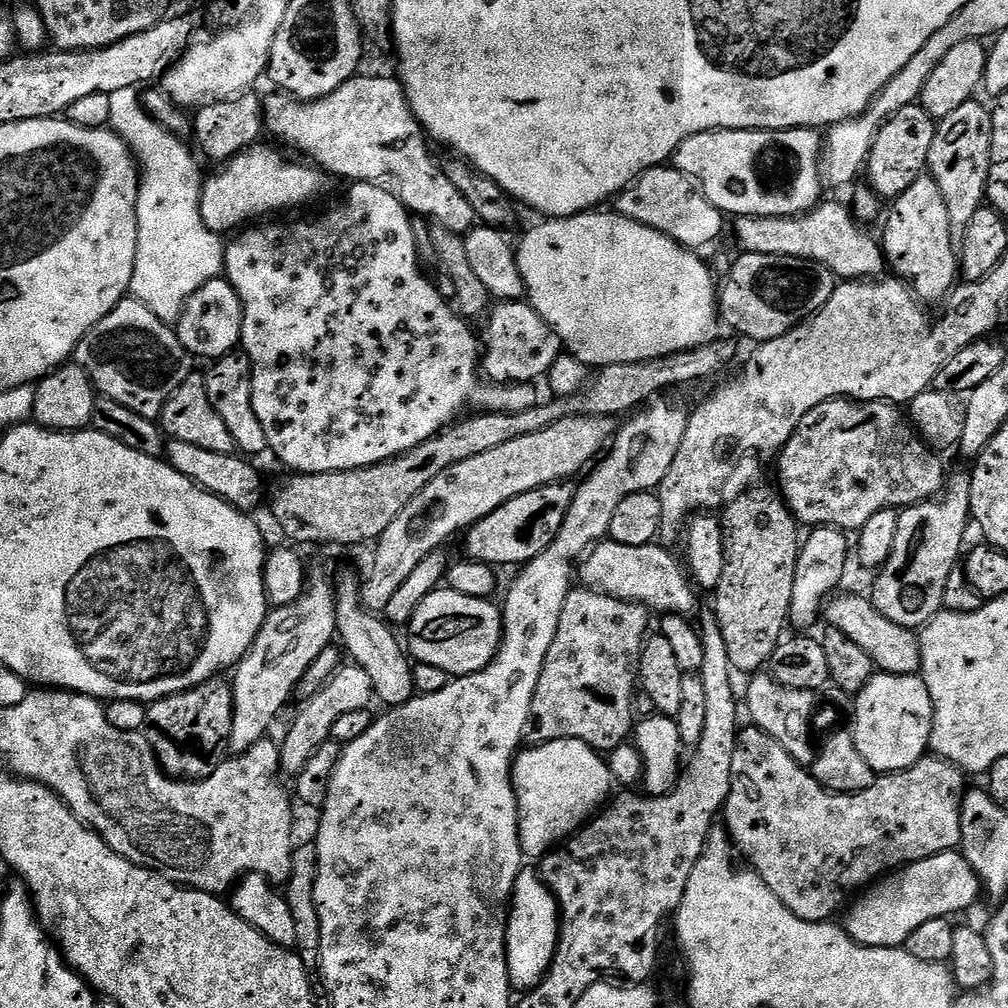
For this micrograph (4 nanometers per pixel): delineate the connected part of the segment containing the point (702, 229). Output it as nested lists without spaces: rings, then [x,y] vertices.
[[[661,166],[643,172],[632,187],[625,188],[615,197],[614,208],[620,215],[650,226],[693,250],[701,250],[707,244],[714,243],[726,221],[725,213],[719,212],[704,197],[696,181],[674,166]]]

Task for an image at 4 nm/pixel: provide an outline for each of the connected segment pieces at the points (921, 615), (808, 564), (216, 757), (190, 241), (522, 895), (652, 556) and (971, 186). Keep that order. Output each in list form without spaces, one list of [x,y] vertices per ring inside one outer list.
[[[967,471],[947,477],[946,491],[939,498],[909,504],[900,512],[894,550],[884,567],[875,573],[876,585],[870,591],[874,607],[890,622],[919,630],[944,608],[946,582],[962,560],[964,531],[970,528],[972,478]]]
[[[813,527],[809,532],[812,533],[809,536],[807,533],[800,546],[798,566],[794,570],[794,594],[790,598],[788,622],[793,629],[800,628],[796,630],[808,630],[804,628],[812,628],[822,620],[822,609],[833,595],[832,588],[838,587],[844,580],[844,571],[848,568],[848,552],[850,556],[850,544],[848,548],[848,540],[844,537],[847,535],[841,529]]]
[[[217,678],[215,680],[207,680],[204,684],[200,684],[197,688],[191,688],[185,692],[179,692],[173,696],[167,696],[161,700],[154,700],[147,705],[148,723],[146,725],[146,735],[150,746],[154,750],[156,760],[160,763],[160,767],[164,769],[167,775],[177,780],[205,780],[210,778],[218,770],[218,766],[222,766],[222,762],[229,759],[230,749],[232,747],[232,731],[234,730],[234,702],[232,701],[232,684],[229,681],[224,681],[224,678]]]
[[[134,88],[114,90],[110,98],[110,118],[108,123],[112,131],[124,139],[128,149],[136,157],[140,174],[140,193],[136,203],[138,218],[138,250],[136,251],[136,269],[132,275],[131,295],[144,305],[162,322],[175,325],[179,321],[184,304],[203,284],[217,279],[224,266],[225,245],[220,244],[221,237],[204,225],[200,213],[200,195],[204,190],[205,177],[200,176],[200,164],[192,157],[193,149],[184,145],[185,141],[170,130],[166,130],[148,115],[141,93]]]
[[[525,867],[518,874],[512,891],[506,926],[508,977],[513,989],[539,988],[552,970],[562,939],[562,909],[555,892],[548,887],[535,867]]]
[[[610,538],[605,539],[579,565],[579,583],[619,600],[642,604],[653,613],[688,614],[684,612],[692,612],[696,608],[696,596],[692,593],[689,573],[685,569],[683,572],[679,562],[658,545],[653,542],[646,546],[622,546]]]
[[[979,99],[967,100],[954,114],[943,117],[936,125],[934,146],[930,146],[930,158],[927,171],[932,179],[938,182],[938,190],[942,190],[942,198],[946,198],[946,210],[950,213],[950,226],[953,233],[963,234],[970,222],[974,222],[974,214],[985,207],[988,195],[988,179],[990,178],[990,162],[992,161],[992,114],[989,105],[979,104]]]

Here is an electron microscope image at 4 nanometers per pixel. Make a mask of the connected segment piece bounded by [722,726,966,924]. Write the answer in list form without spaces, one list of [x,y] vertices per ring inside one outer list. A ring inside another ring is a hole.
[[[748,726],[741,731],[740,737],[736,740],[736,749],[734,750],[734,766],[732,767],[732,789],[728,795],[728,801],[724,803],[722,813],[723,823],[726,825],[726,831],[739,855],[744,856],[750,867],[778,894],[780,901],[786,905],[798,918],[809,920],[815,924],[823,924],[833,919],[835,912],[840,907],[843,909],[849,903],[848,895],[851,892],[859,893],[867,889],[873,882],[881,879],[885,874],[891,874],[904,867],[905,864],[922,862],[926,858],[934,858],[943,852],[950,852],[960,848],[960,839],[962,838],[962,806],[964,805],[964,793],[966,791],[966,773],[956,764],[951,764],[948,760],[941,760],[935,754],[925,755],[914,766],[910,766],[904,772],[889,772],[887,774],[877,775],[874,786],[870,790],[862,790],[854,794],[842,794],[841,792],[828,792],[825,788],[812,777],[811,771],[803,768],[770,734],[766,734],[762,729],[755,726]]]

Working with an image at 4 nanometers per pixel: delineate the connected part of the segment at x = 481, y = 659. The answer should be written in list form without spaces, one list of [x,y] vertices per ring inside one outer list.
[[[447,586],[437,588],[418,606],[412,623],[407,625],[406,648],[411,659],[438,666],[438,670],[446,670],[452,678],[484,671],[484,667],[495,660],[504,635],[504,617],[501,609],[492,603],[491,599],[479,600],[458,594]]]

